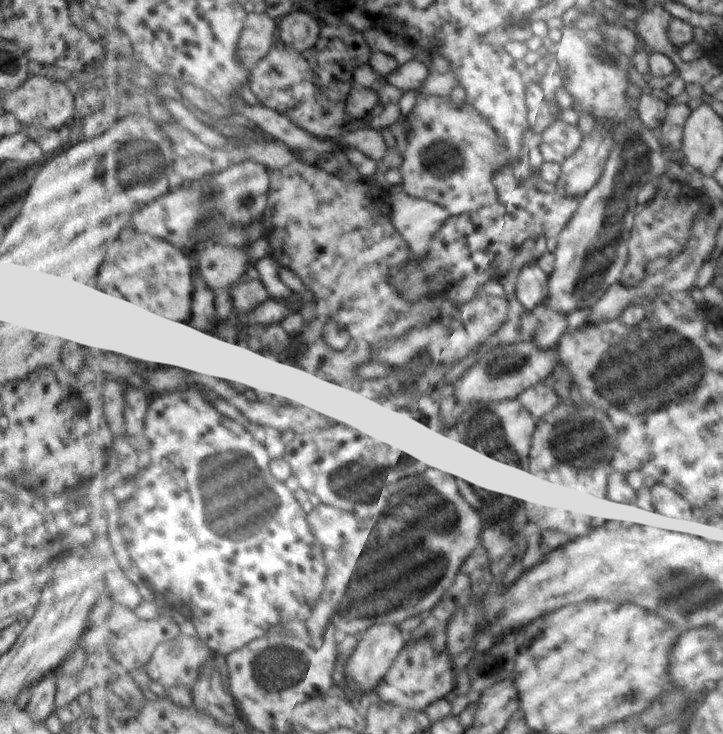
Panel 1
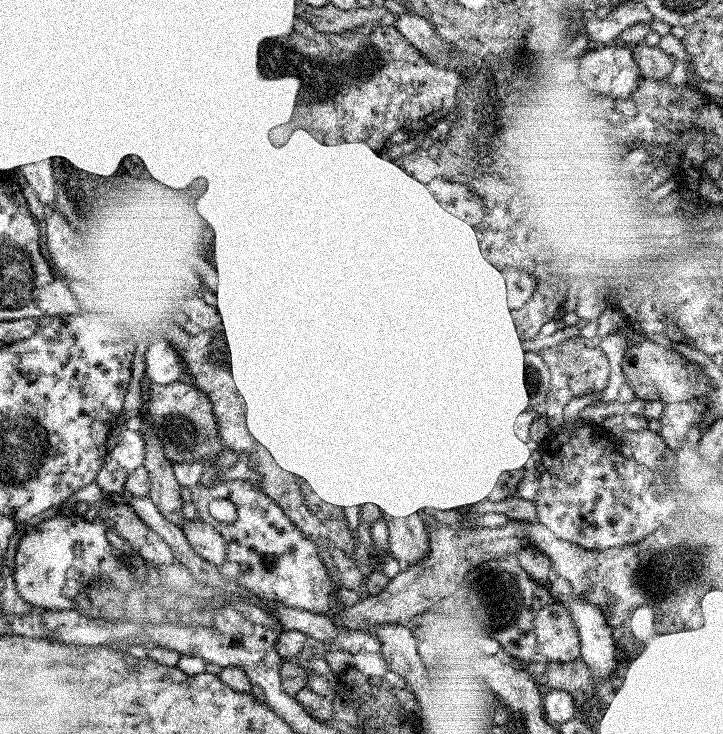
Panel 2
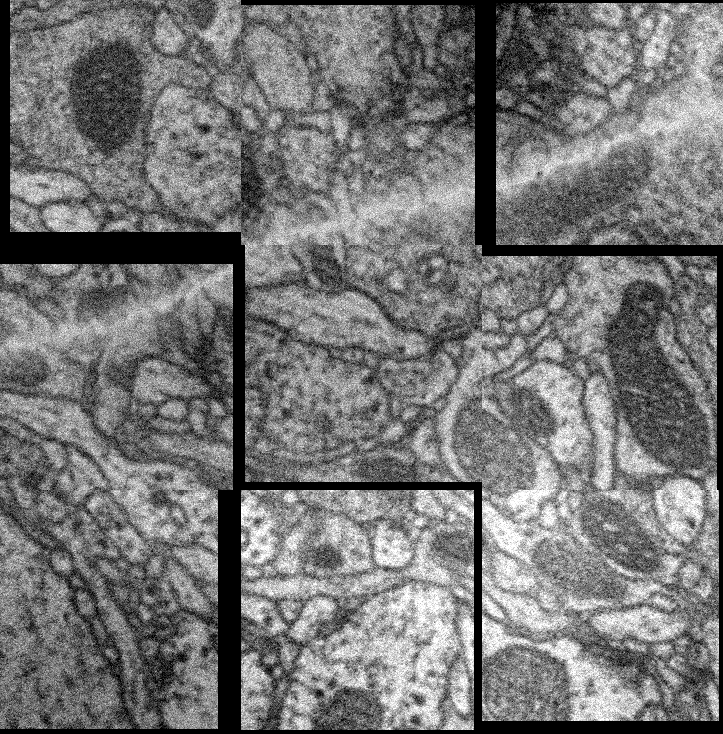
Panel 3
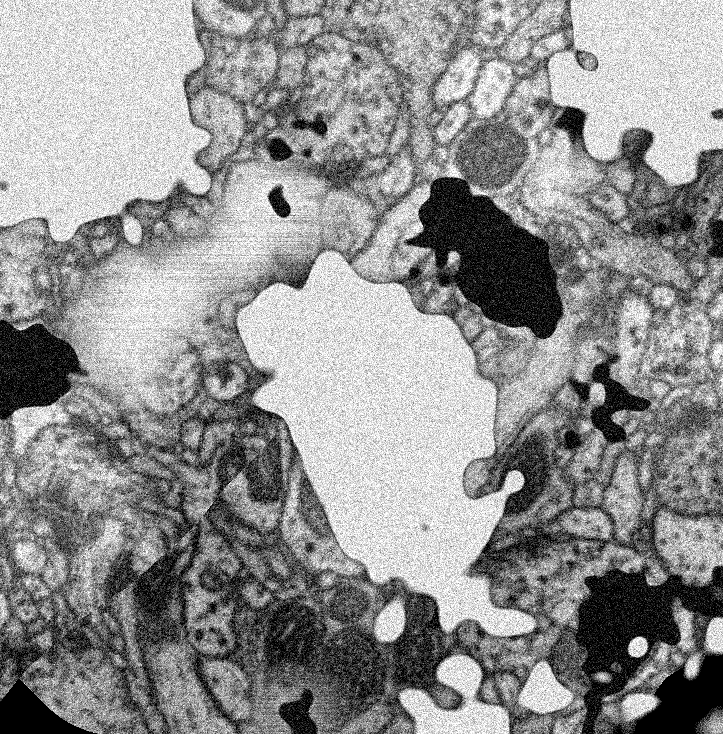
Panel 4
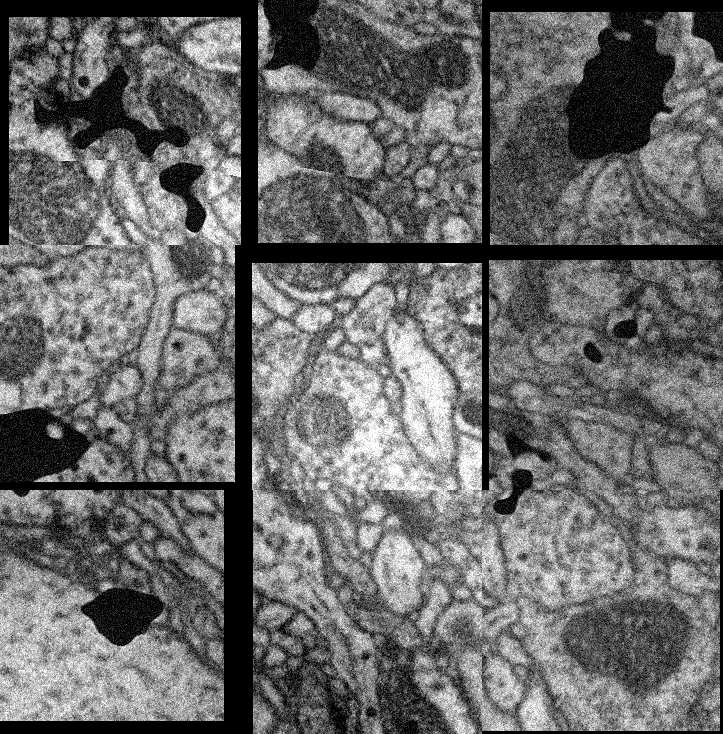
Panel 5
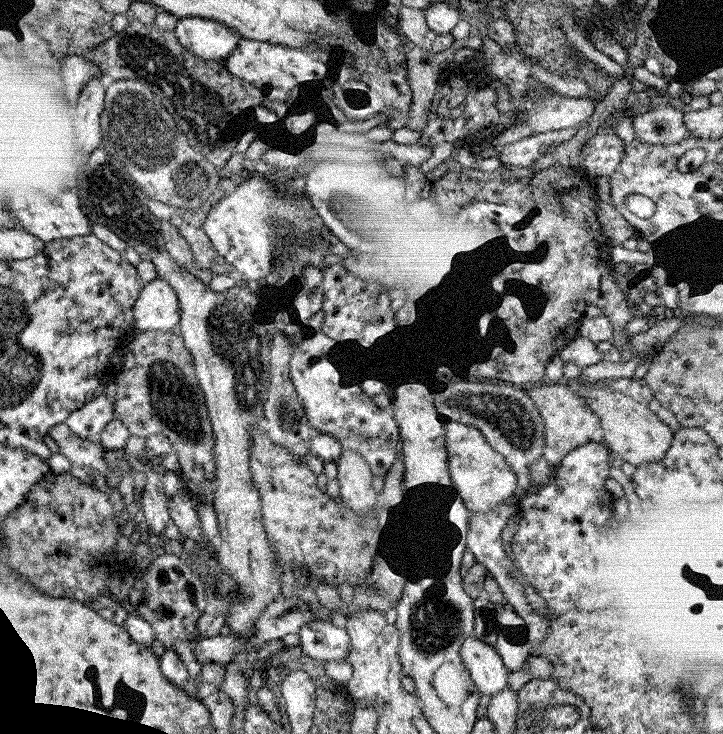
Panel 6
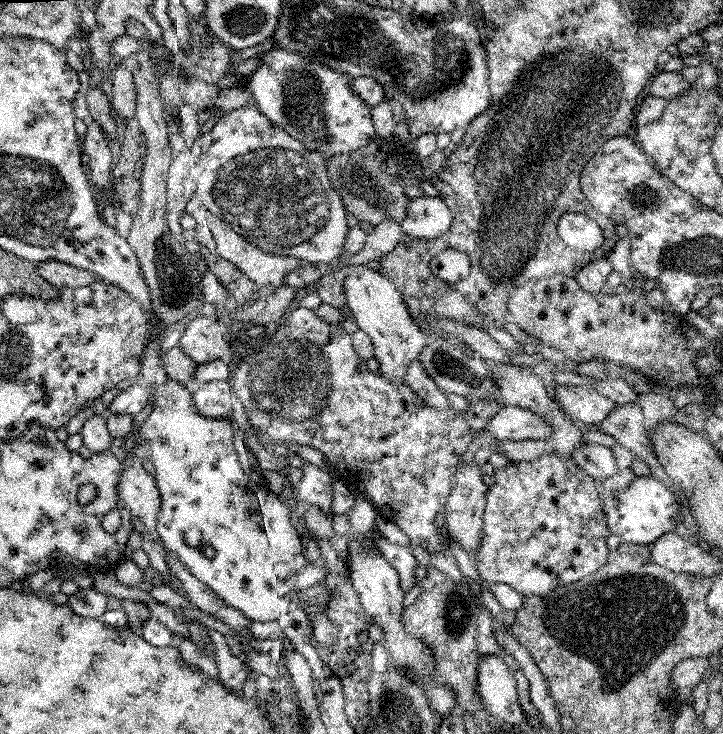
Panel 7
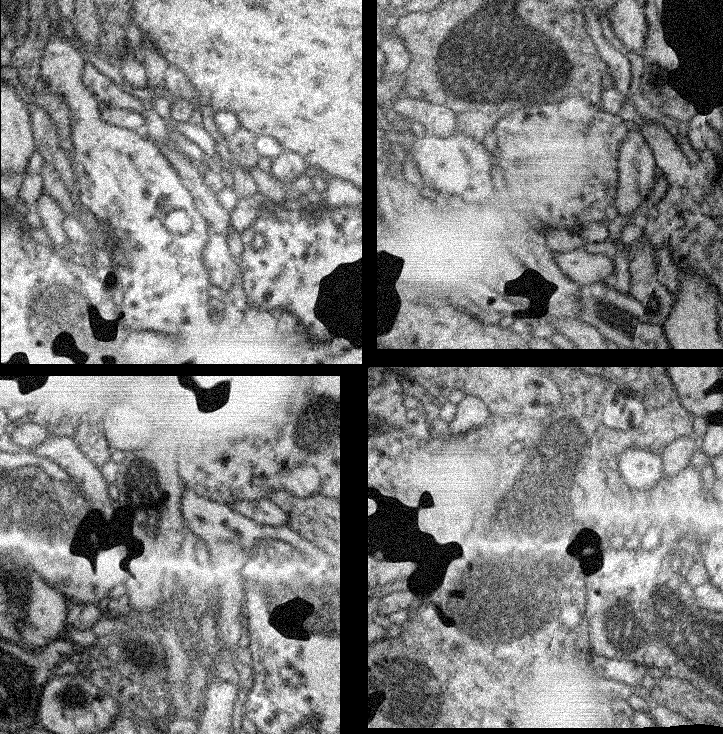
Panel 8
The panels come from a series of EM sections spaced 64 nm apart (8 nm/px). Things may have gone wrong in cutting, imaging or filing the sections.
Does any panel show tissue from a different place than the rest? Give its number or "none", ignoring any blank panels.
1

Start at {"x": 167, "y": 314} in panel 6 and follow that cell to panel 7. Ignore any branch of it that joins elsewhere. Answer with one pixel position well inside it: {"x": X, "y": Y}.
{"x": 204, "y": 340}

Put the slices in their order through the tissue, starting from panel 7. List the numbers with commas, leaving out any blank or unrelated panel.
7, 8, 5, 3, 2, 4, 6

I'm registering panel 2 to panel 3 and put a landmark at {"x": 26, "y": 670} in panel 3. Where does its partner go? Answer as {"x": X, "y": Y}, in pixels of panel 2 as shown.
{"x": 134, "y": 732}

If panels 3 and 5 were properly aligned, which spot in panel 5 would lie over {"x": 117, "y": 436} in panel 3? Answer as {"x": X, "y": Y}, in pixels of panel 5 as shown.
{"x": 338, "y": 594}

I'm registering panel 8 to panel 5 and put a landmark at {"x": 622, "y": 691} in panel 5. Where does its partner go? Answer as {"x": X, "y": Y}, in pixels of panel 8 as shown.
{"x": 514, "y": 11}

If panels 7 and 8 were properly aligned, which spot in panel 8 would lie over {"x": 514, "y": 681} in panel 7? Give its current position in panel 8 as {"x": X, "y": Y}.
{"x": 609, "y": 11}

